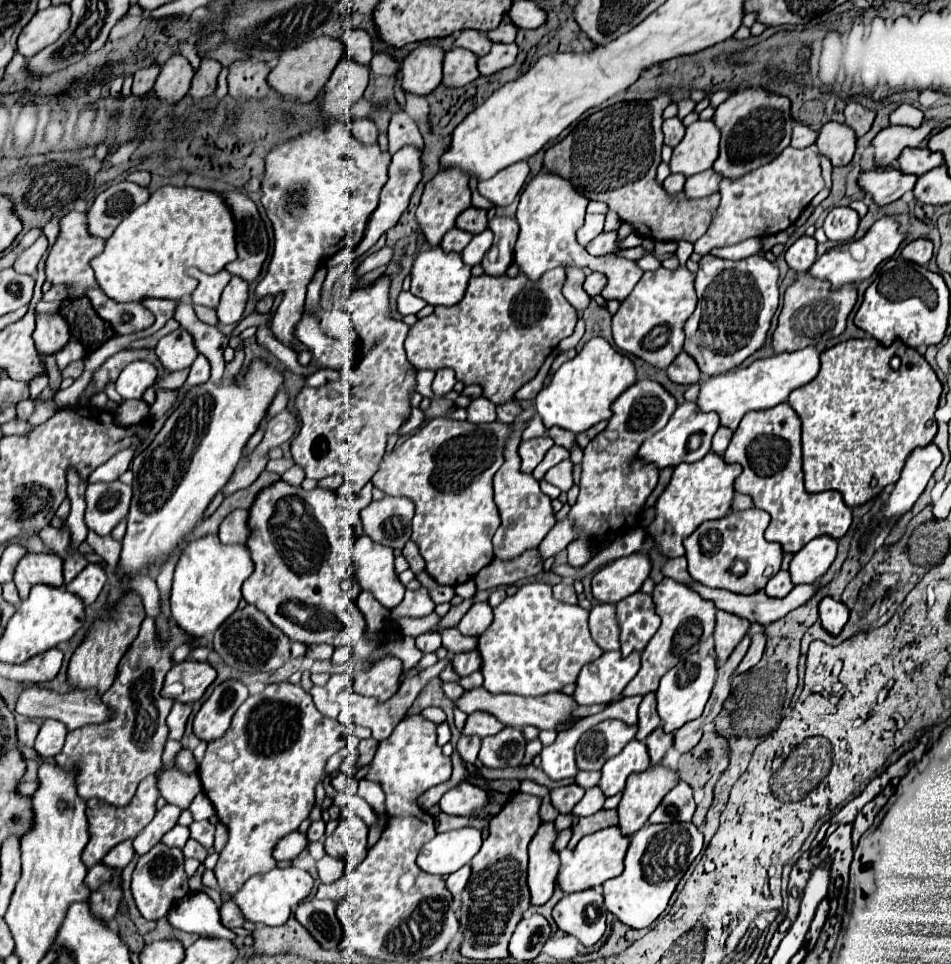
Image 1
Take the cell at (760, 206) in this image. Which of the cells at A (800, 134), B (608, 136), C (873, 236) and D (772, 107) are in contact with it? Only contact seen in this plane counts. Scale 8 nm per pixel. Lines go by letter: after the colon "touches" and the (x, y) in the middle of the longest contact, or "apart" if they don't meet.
A: touches (802, 147)
B: touches (713, 217)
C: apart
D: touches (755, 169)

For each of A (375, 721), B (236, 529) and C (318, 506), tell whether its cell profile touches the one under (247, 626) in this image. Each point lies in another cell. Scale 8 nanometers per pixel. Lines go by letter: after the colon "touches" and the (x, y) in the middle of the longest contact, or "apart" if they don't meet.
A: apart
B: apart
C: touches (270, 621)

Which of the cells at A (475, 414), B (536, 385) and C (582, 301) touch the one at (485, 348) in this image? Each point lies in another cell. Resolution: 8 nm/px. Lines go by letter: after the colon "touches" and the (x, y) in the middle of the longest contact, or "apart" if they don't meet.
A: touches (489, 399)
B: touches (536, 373)
C: touches (565, 297)

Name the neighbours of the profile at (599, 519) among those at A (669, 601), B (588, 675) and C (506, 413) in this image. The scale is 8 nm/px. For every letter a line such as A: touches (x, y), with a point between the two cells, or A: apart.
A: apart
B: apart
C: apart

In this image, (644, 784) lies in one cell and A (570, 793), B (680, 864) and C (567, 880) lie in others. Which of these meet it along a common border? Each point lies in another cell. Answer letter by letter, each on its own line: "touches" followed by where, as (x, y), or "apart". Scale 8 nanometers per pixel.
A: apart
B: touches (639, 828)
C: touches (621, 831)

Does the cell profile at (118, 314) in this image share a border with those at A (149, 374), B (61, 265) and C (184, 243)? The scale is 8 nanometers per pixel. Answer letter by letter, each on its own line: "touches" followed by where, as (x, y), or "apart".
A: apart
B: touches (90, 289)
C: touches (116, 299)

